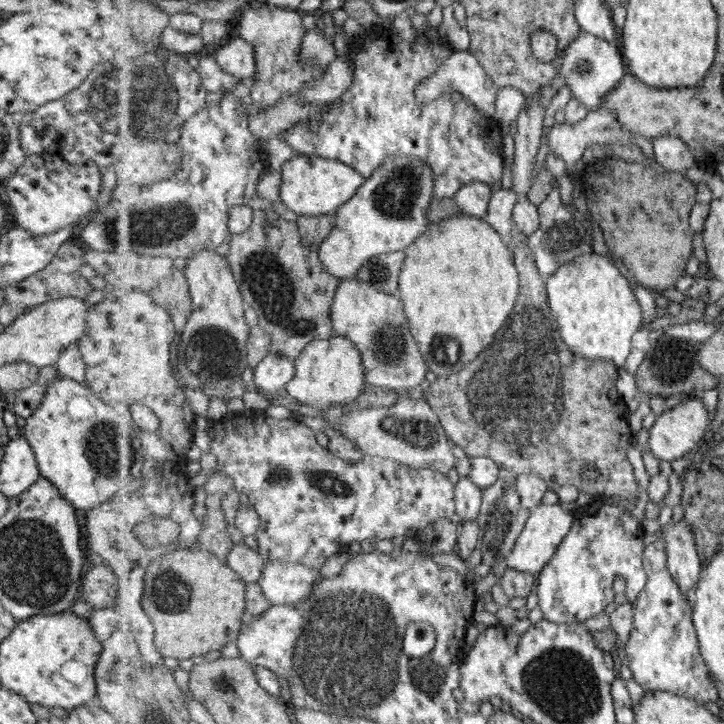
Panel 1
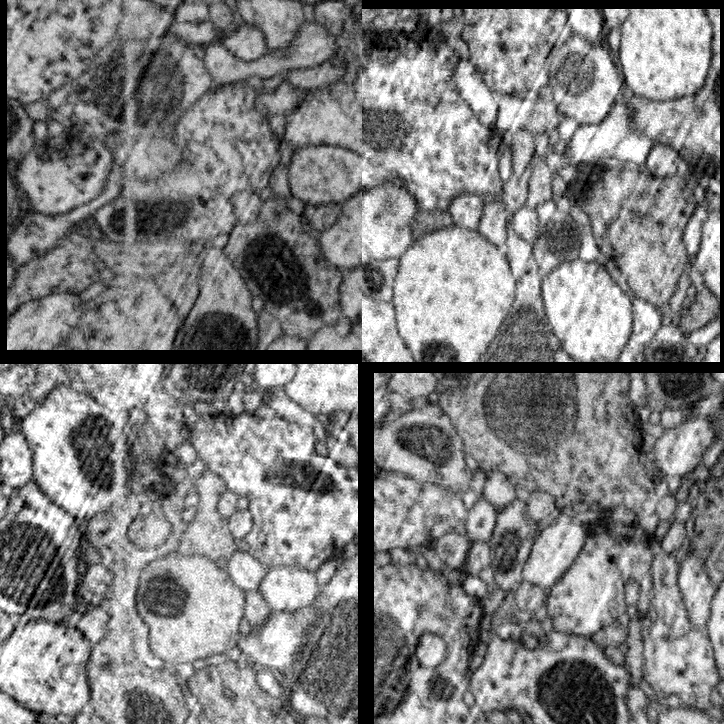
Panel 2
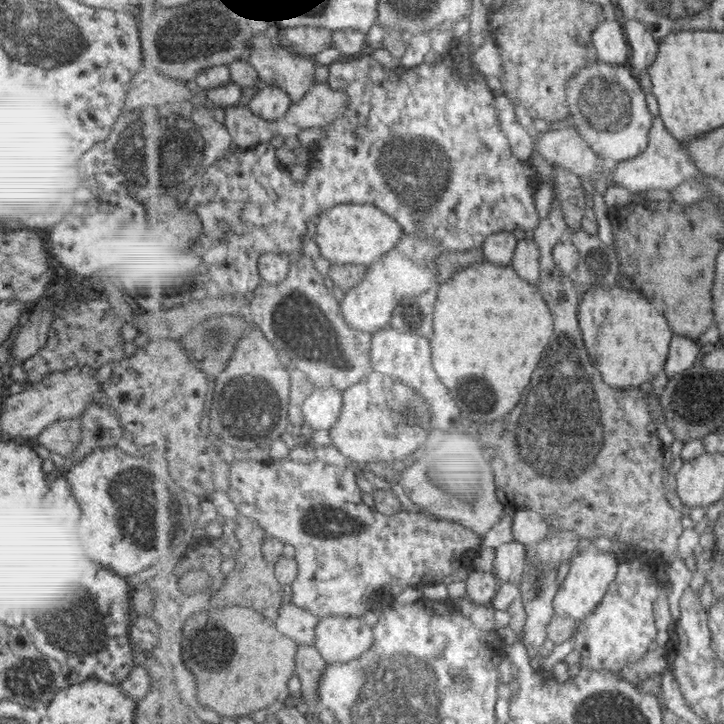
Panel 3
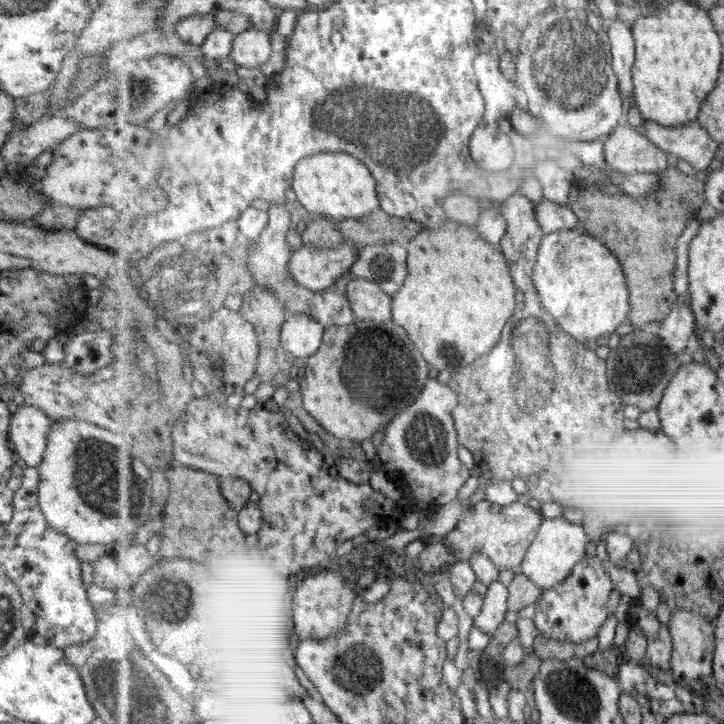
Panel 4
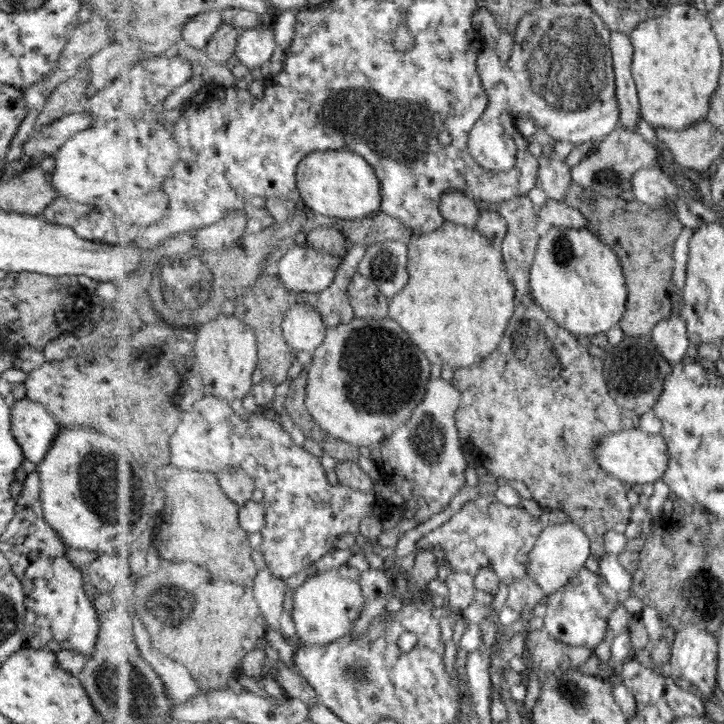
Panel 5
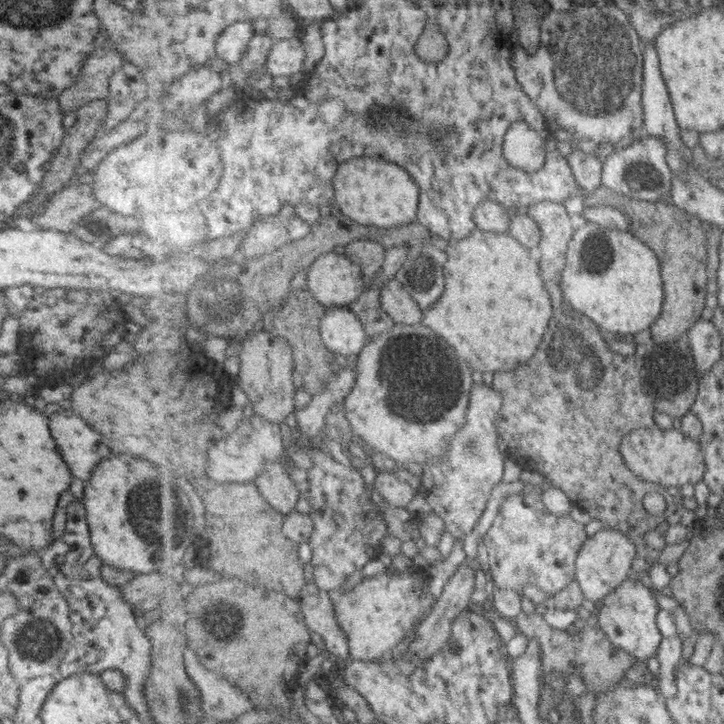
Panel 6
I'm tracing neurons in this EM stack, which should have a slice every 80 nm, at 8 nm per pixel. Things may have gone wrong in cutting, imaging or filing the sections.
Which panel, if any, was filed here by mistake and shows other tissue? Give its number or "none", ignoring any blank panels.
none

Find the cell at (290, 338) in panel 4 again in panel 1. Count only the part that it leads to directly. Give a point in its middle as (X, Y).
(275, 372)

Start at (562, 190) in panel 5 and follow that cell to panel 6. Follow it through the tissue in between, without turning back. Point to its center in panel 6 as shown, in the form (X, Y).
(589, 169)

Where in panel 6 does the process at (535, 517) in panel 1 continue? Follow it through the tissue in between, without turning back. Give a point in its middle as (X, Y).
(607, 561)

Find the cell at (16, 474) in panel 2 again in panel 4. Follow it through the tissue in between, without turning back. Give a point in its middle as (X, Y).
(30, 428)

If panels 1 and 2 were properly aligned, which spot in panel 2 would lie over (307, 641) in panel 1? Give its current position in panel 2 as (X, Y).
(302, 643)

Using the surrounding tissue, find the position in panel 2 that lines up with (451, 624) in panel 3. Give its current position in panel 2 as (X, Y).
(421, 591)

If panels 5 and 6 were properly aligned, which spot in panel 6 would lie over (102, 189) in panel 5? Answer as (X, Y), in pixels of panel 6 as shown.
(136, 205)

